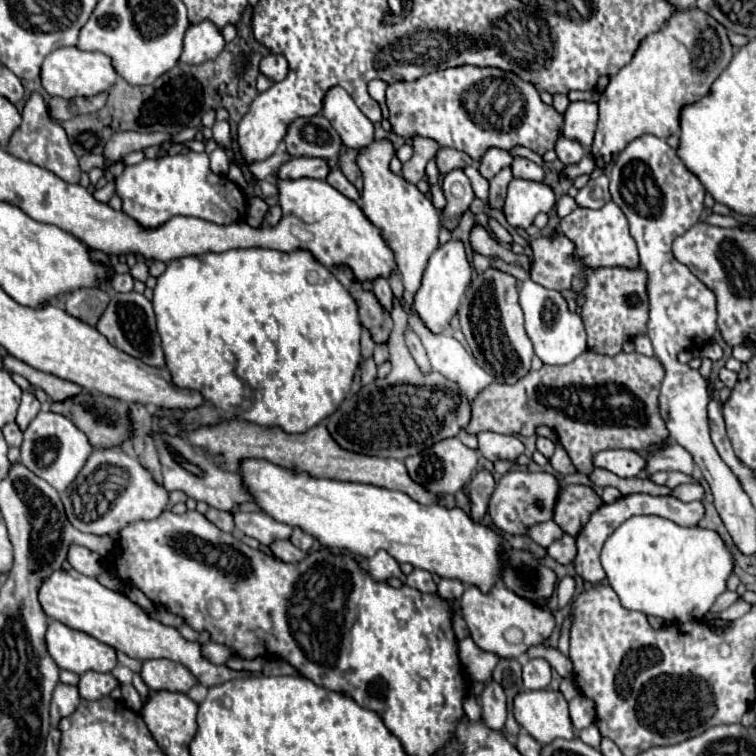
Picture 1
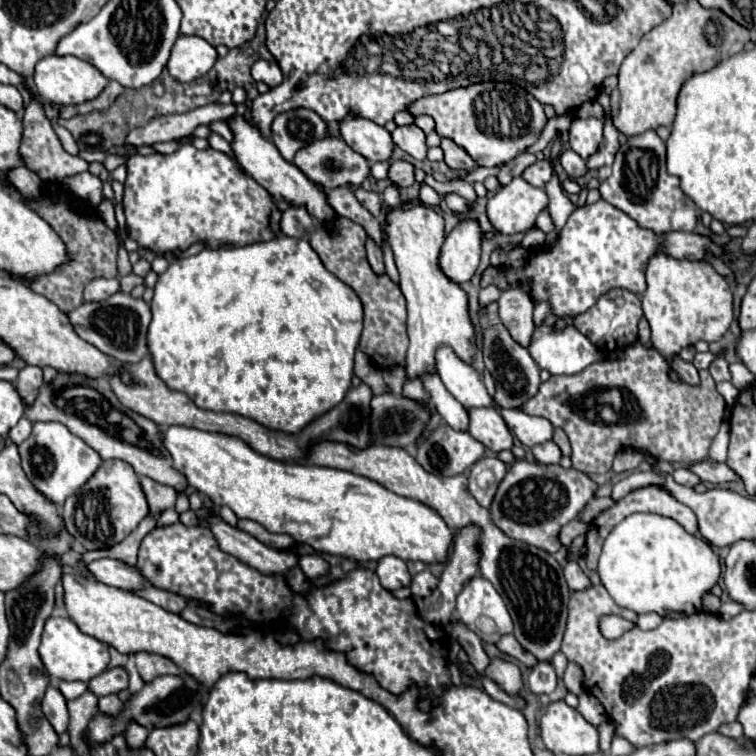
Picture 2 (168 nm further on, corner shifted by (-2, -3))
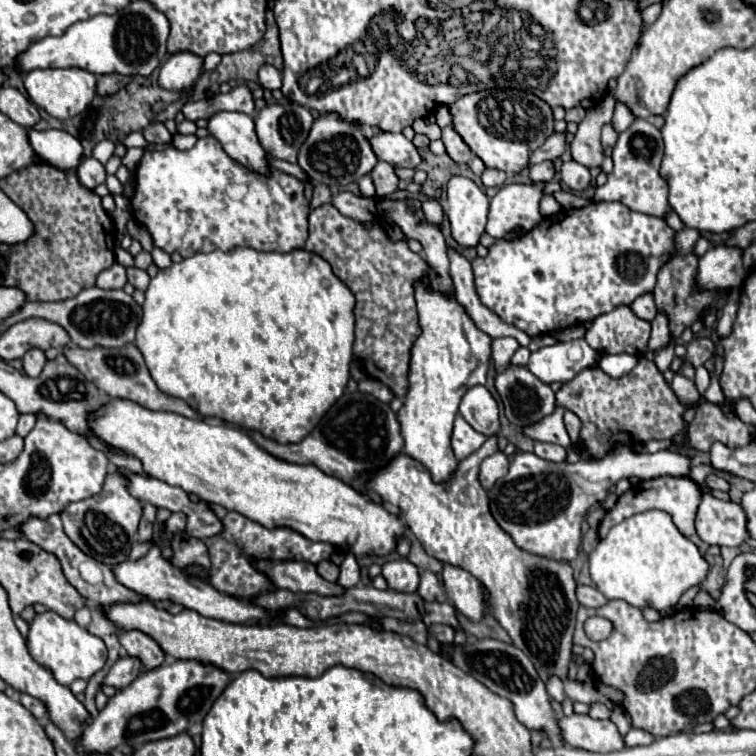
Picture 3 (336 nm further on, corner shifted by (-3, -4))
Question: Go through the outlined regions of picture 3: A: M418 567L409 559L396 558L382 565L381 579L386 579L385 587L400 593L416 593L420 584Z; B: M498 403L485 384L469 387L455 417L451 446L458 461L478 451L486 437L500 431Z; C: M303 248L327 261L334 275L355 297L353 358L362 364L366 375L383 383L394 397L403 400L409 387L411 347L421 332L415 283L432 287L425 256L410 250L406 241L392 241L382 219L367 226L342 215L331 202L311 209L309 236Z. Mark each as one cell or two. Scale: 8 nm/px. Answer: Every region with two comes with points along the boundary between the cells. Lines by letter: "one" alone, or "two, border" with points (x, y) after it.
A: one
B: two, border (459, 414), (472, 426), (485, 437)
C: one

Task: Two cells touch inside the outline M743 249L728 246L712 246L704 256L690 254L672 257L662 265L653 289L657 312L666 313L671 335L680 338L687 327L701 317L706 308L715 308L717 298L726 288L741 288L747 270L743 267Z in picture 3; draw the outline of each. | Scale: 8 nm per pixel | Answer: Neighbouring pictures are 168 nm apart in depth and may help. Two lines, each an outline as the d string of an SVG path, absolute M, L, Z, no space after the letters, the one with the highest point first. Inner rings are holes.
M712 246L698 259L695 290L723 291L726 288L741 288L747 270L743 267L743 249L728 246Z
M693 252L683 256L672 257L672 259L667 260L667 263L662 265L657 275L657 283L653 289L657 312L666 313L669 319L671 335L675 339L680 338L682 332L701 317L703 310L715 308L717 298L722 294L722 291L696 292L695 276L698 268L698 259L699 257Z

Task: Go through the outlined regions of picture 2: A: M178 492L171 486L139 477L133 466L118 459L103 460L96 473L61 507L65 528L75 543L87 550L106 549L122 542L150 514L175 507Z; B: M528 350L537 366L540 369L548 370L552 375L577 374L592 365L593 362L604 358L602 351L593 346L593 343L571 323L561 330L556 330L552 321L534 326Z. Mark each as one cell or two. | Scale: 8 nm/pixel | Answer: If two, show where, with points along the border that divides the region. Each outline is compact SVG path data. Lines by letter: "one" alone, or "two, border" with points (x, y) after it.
A: two, border (140, 477), (139, 482), (146, 497), (150, 513)
B: one

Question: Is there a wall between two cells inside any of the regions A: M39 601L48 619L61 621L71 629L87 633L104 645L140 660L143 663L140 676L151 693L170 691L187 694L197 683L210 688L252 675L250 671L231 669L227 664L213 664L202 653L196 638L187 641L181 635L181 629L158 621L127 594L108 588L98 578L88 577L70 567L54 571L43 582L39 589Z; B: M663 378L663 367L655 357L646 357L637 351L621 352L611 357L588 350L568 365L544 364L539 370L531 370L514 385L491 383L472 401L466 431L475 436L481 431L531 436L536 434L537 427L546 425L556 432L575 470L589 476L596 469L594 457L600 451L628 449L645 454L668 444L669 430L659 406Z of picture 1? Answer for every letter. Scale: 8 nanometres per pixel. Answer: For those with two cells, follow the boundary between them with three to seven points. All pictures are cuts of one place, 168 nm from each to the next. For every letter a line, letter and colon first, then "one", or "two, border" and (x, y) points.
A: two, border (142, 662), (147, 658), (170, 658), (180, 662), (198, 682)
B: one

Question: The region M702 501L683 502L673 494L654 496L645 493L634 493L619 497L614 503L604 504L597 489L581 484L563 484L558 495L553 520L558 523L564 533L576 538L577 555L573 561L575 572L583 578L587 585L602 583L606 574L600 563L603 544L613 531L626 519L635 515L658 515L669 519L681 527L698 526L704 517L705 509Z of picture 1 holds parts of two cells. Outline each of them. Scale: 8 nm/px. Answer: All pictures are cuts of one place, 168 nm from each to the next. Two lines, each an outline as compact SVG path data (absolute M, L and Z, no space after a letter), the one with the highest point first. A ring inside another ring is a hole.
M563 484L553 520L564 533L576 538L591 514L601 505L604 505L604 501L597 489L583 484Z
M634 493L619 497L614 503L601 505L591 514L589 521L583 526L583 530L576 535L577 555L573 561L575 572L583 578L587 585L604 582L606 574L600 563L600 553L605 541L623 521L635 515L658 515L658 517L669 519L681 527L694 527L698 526L699 520L705 514L705 509L701 502L683 502L673 494L654 496L645 493Z

